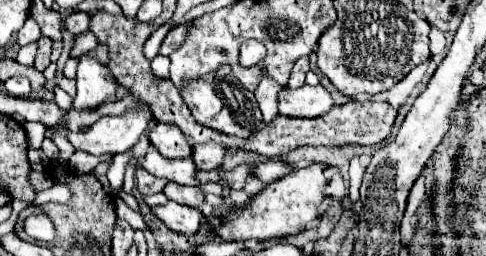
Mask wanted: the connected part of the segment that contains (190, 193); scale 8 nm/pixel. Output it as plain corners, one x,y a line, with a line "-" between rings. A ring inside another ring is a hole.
168,183
164,187
164,193
168,199
180,203
180,205
190,205
190,207
198,207
204,203
204,193
196,187
186,187
180,183

